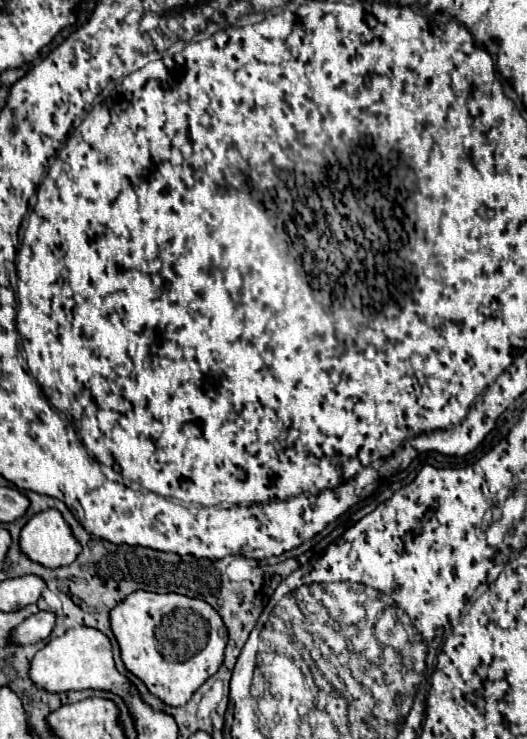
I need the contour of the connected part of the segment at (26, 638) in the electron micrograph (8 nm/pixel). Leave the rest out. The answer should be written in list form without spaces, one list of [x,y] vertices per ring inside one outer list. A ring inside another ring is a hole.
[[[37,612],[15,626],[9,642],[11,644],[35,644],[39,640],[45,640],[51,634],[53,626],[55,626],[53,612]]]

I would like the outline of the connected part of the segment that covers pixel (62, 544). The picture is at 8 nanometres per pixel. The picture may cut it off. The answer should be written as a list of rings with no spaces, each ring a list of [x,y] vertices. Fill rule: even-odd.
[[[59,510],[35,514],[21,530],[19,548],[29,560],[47,568],[69,566],[77,558],[77,552],[81,552]]]

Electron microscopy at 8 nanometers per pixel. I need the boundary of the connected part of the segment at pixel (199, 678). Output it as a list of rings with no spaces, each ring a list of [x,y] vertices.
[[[133,592],[121,604],[109,612],[111,630],[119,642],[121,660],[125,668],[143,680],[153,696],[157,696],[167,706],[183,706],[193,696],[193,692],[211,678],[221,662],[227,644],[227,628],[221,616],[203,600],[193,600],[177,594],[155,594],[155,592]]]

